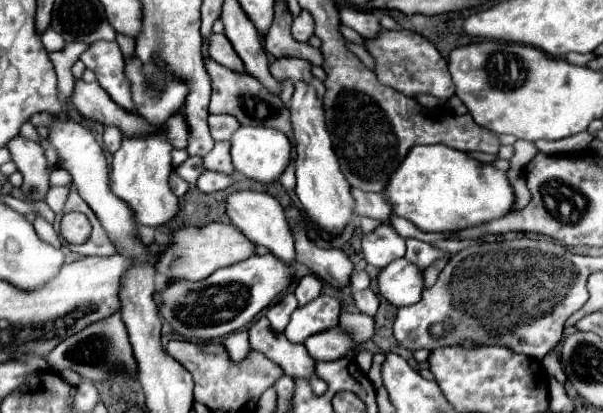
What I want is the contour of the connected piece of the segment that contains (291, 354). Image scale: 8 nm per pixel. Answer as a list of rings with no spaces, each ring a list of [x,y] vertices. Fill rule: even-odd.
[[[259,317],[249,327],[249,343],[251,349],[261,351],[267,359],[277,363],[285,375],[293,379],[305,379],[315,395],[323,395],[327,391],[327,383],[315,375],[315,361],[303,349],[303,345],[289,343],[283,333],[275,333],[269,327],[267,317]]]

